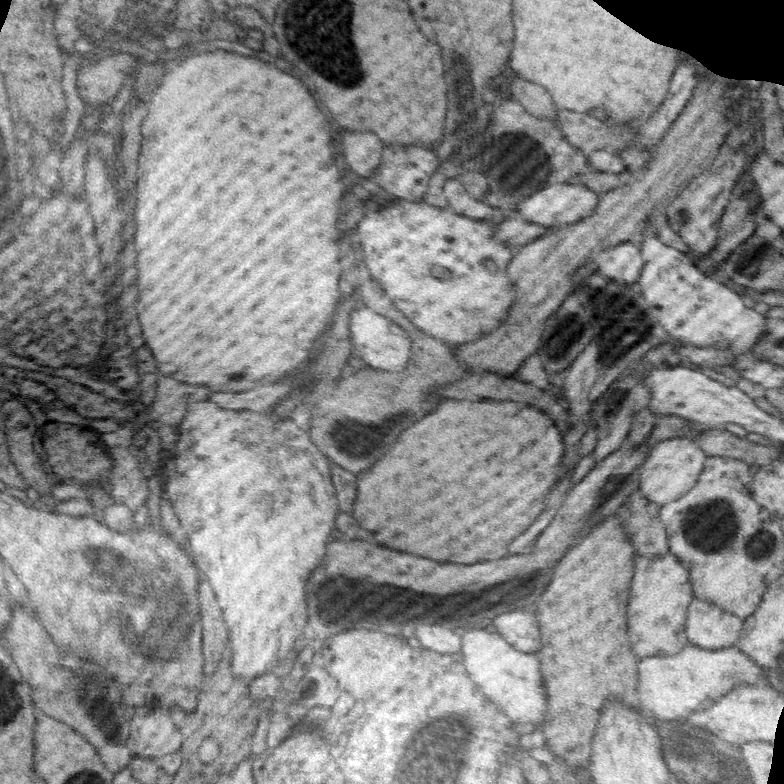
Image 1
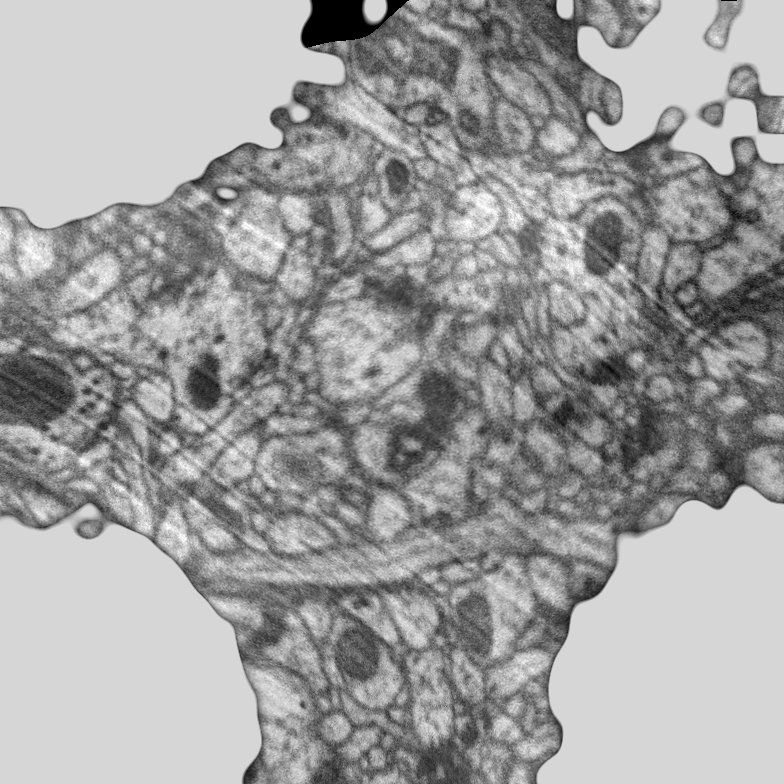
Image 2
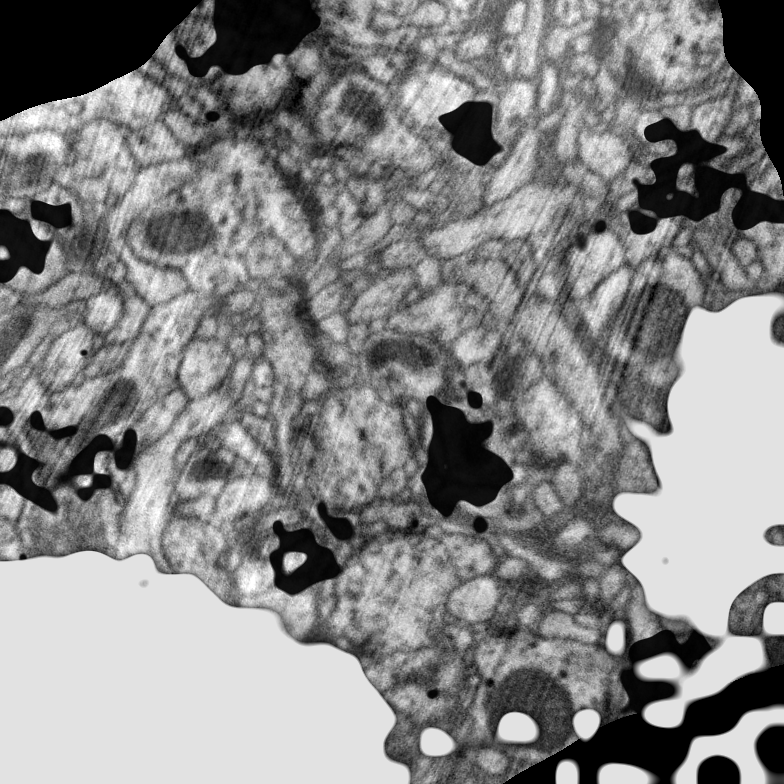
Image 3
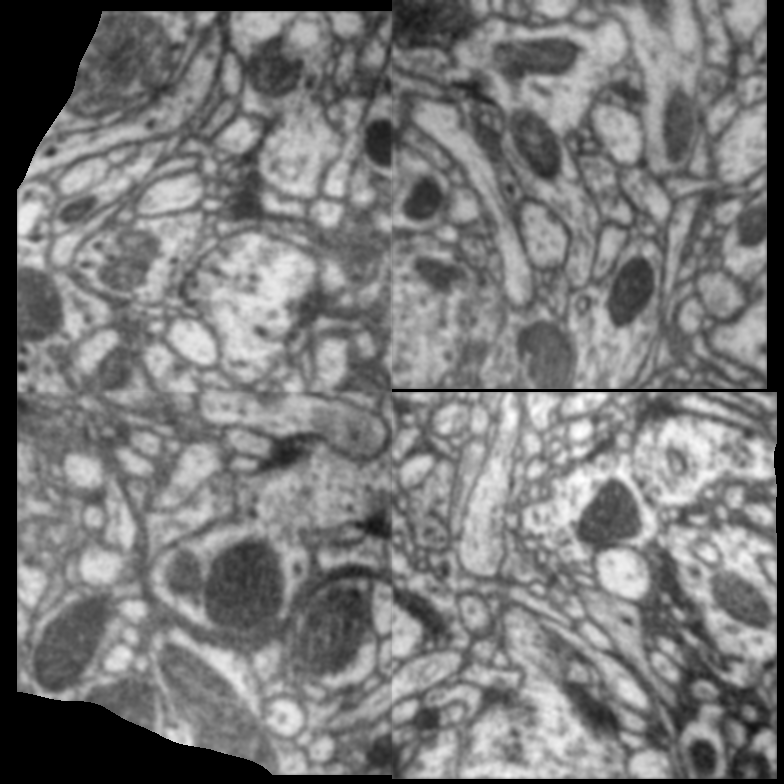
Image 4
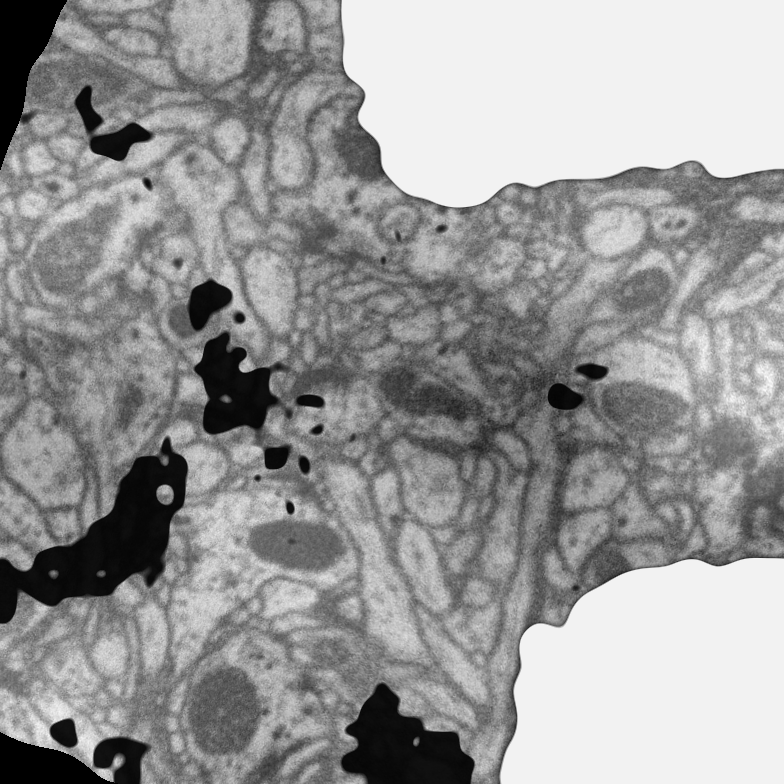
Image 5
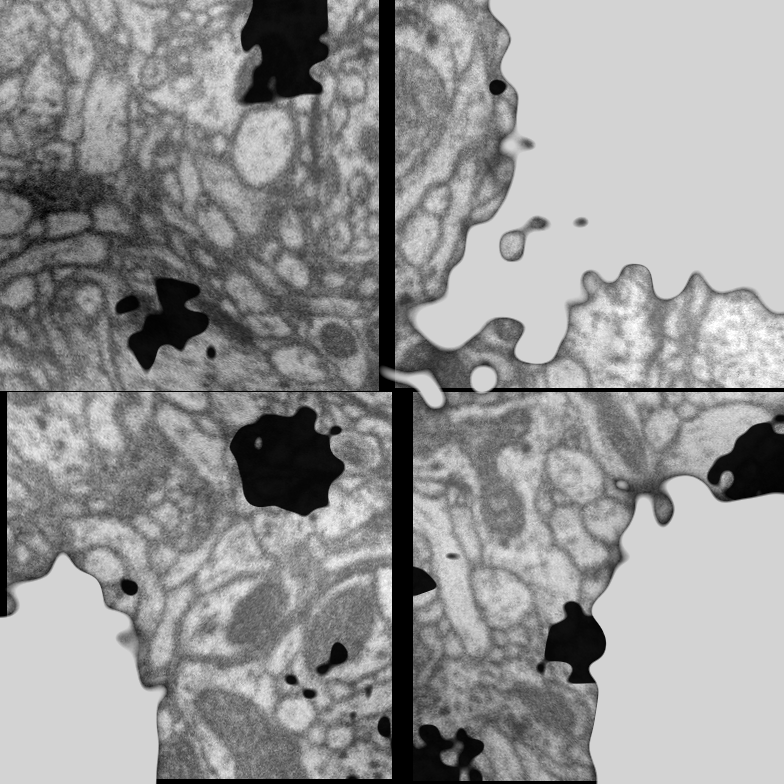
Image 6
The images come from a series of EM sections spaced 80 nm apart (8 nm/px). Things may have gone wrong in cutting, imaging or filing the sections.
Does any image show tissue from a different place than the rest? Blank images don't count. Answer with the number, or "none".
1

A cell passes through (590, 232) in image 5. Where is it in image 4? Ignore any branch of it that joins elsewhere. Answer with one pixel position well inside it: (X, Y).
(626, 574)

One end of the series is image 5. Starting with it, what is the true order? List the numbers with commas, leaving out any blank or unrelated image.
5, 2, 3, 6, 4

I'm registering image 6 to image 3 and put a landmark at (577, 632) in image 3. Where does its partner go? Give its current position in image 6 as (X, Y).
(99, 455)

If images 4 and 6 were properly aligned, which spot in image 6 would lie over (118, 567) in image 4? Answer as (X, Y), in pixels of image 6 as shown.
(151, 640)

